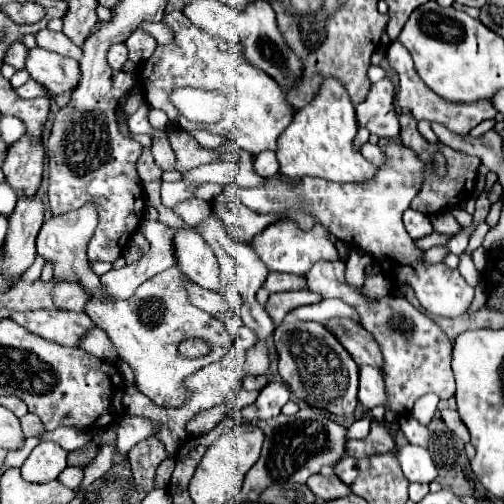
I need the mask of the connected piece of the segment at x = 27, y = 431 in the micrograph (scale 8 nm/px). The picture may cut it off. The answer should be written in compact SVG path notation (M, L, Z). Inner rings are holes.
M27 413L20 419L21 428L25 437L36 435L36 431L42 431L43 425L36 415Z

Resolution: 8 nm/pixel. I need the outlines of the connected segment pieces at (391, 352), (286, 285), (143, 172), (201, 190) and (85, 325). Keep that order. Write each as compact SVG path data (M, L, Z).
M319 261L305 275L309 279L309 289L323 295L323 299L341 299L351 305L363 327L371 331L381 353L383 353L383 379L387 387L387 409L395 415L409 415L413 403L425 393L437 393L441 399L451 399L455 395L455 379L449 365L451 357L451 339L443 329L417 311L405 297L387 295L377 301L369 301L361 289L347 285L345 281L345 263L343 261Z
M269 273L263 289L269 293L279 293L279 291L299 291L307 289L307 279L303 275L291 275L291 273Z
M143 147L143 153L141 153L139 161L137 161L137 171L139 171L141 181L151 181L151 179L159 179L161 177L163 171L155 165L149 147Z
M201 183L193 191L195 191L195 197L205 199L205 201L213 201L221 193L221 185L217 185L217 183Z
M65 309L13 311L11 319L35 335L67 347L77 347L79 337L93 327L93 321L87 317L87 313Z

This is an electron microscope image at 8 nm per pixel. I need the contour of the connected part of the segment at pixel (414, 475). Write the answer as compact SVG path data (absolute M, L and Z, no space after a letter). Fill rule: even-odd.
M405 445L397 451L399 465L409 481L431 483L437 477L437 467L427 449L417 445Z

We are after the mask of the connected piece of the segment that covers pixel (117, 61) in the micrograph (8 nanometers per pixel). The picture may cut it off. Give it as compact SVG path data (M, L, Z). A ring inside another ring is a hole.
M115 43L107 53L107 61L113 69L121 69L127 61L127 45L125 43Z

